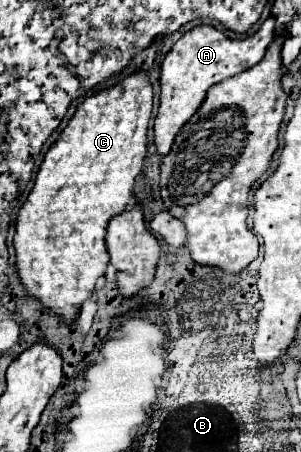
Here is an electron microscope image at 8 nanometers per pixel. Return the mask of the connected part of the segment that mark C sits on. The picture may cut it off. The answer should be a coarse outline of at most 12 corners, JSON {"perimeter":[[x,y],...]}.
{"perimeter":[[152,83],[84,99],[16,219],[26,291],[70,323],[132,199]]}

